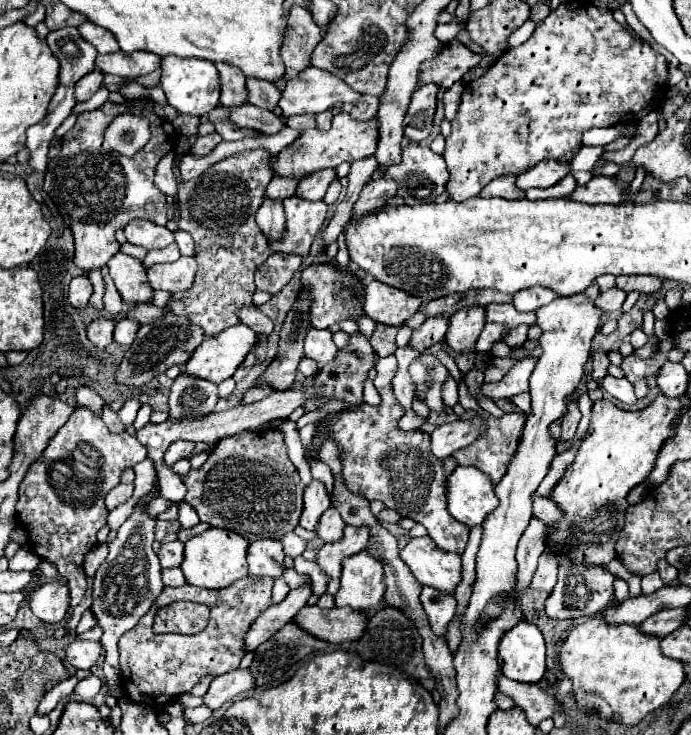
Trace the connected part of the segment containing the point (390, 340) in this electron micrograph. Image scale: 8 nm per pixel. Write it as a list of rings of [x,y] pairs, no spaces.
[[[377,323],[373,335],[371,335],[371,343],[373,343],[373,349],[377,351],[379,357],[385,357],[385,355],[391,355],[395,353],[395,335],[397,335],[399,327],[393,327],[393,325],[383,325],[383,323]]]

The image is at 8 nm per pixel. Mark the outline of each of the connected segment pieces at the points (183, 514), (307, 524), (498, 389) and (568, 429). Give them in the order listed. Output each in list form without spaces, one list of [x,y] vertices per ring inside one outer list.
[[[179,503],[179,523],[181,527],[193,527],[195,525],[195,509],[189,503]]]
[[[313,479],[307,487],[305,487],[305,507],[303,507],[303,513],[301,513],[301,521],[299,525],[313,531],[317,527],[317,519],[331,507],[331,501],[329,501],[329,495],[327,495],[327,489],[321,481]]]
[[[533,357],[531,359],[523,359],[511,371],[508,371],[501,381],[483,383],[483,387],[481,387],[483,395],[491,397],[493,401],[499,401],[499,399],[511,399],[511,397],[515,397],[519,393],[528,392],[533,363],[535,363]]]
[[[569,401],[567,403],[567,413],[559,419],[561,421],[561,439],[571,439],[575,435],[575,429],[577,429],[577,423],[581,419],[581,411],[577,407],[577,401]]]

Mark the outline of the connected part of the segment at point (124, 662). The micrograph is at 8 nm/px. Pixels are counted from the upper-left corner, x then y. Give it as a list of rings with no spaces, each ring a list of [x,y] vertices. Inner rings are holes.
[[[245,577],[225,589],[197,589],[191,585],[183,587],[165,587],[155,599],[153,607],[139,619],[139,623],[121,635],[119,655],[121,655],[121,677],[127,697],[133,703],[143,703],[151,707],[161,707],[173,703],[181,693],[191,691],[201,675],[223,675],[239,667],[241,639],[249,625],[271,605],[271,579]],[[173,601],[199,601],[211,609],[207,627],[197,635],[157,635],[153,633],[153,617],[159,607],[165,607]]]

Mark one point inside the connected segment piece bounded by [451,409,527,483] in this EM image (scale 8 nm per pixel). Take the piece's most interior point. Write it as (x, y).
(491, 453)

